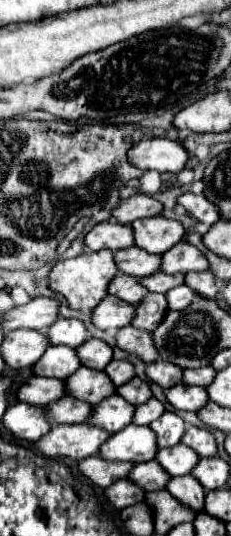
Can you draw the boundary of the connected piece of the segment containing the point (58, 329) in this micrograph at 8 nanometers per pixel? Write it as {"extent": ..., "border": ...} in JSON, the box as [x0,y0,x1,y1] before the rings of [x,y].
{"extent":[46,318,88,348],"border":[[[58,318],[46,332],[48,342],[52,346],[70,346],[70,348],[78,348],[84,340],[88,340],[86,328],[80,320],[66,320],[66,318]]]}

